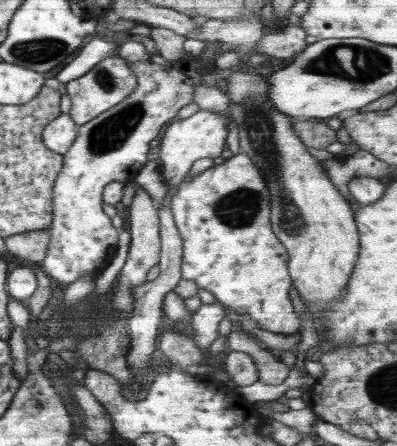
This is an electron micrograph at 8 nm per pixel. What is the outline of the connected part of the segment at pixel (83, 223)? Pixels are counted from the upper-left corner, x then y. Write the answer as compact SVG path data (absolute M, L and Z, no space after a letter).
M206 47L197 57L186 55L185 58L168 61L165 67L153 62L135 61L129 63L129 68L137 76L137 87L131 96L123 102L119 102L112 109L105 111L102 115L78 127L76 139L62 155L63 166L61 172L57 174L55 182L53 182L53 220L51 220L51 225L48 228L49 249L45 258L38 263L43 273L56 280L58 285L66 287L86 275L99 276L113 259L121 233L113 227L111 218L103 212L103 190L112 181L120 181L124 185L134 181L141 167L154 154L149 147L150 141L157 140L161 128L165 124L167 125L167 122L177 119L179 110L193 102L195 88L199 88L201 84L205 85L203 75L215 73L217 57L204 59L205 49Z

